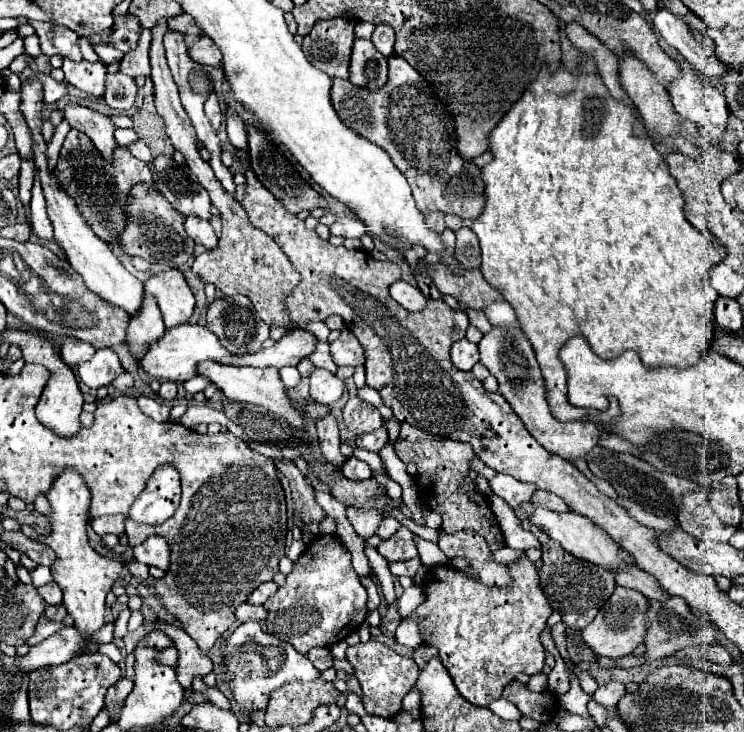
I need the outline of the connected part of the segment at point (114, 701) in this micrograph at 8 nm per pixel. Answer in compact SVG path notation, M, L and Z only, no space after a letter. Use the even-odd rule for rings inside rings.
M122 677L120 681L116 681L110 689L108 689L108 693L106 693L106 707L108 707L108 711L110 711L110 715L114 713L114 709L128 697L128 693L132 691L132 679L126 679L126 677Z

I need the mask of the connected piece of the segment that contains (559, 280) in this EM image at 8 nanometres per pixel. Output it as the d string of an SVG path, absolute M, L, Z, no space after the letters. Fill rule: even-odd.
M542 65L538 77L530 83L526 93L520 95L520 99L510 107L510 111L500 119L500 123L490 131L488 147L492 153L492 161L482 167L482 181L484 181L484 197L486 205L478 219L472 221L470 229L476 233L482 249L482 275L488 281L490 287L502 293L502 297L514 307L516 317L520 321L522 331L530 339L536 359L542 369L542 377L548 385L548 399L554 417L560 417L560 421L596 421L600 425L608 423L612 417L618 415L618 403L612 399L610 407L602 415L586 415L582 409L572 407L566 401L566 375L564 365L558 359L558 351L564 345L566 339L574 335L584 335L592 347L592 351L598 351L602 359L612 359L624 353L626 349L632 349L640 355L640 359L648 367L662 367L662 365L674 365L674 367L690 367L698 363L698 359L706 353L710 341L714 339L714 303L718 299L718 293L710 287L708 273L716 265L716 261L722 261L724 249L720 247L720 241L716 241L714 235L702 233L684 217L684 199L682 193L676 187L676 181L668 173L666 161L662 161L662 153L656 149L652 139L648 137L636 137L634 125L636 125L636 113L630 103L624 103L620 99L614 99L604 85L602 77L598 73L586 73L580 69L556 69L550 71L548 65Z

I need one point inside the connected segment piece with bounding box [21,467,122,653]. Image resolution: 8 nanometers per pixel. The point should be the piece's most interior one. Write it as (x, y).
(84, 576)

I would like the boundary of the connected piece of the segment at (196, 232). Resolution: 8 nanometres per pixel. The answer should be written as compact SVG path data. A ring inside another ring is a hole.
M188 217L186 219L186 233L194 239L196 245L202 245L206 249L218 247L218 237L216 237L210 221L202 221L198 217Z

